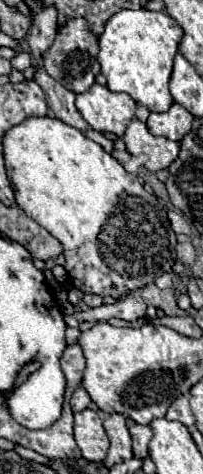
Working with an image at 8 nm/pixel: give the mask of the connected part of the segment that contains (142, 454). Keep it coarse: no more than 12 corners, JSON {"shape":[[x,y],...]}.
{"shape":[[133,424],[129,428],[133,438],[133,456],[149,456],[149,426]]}

